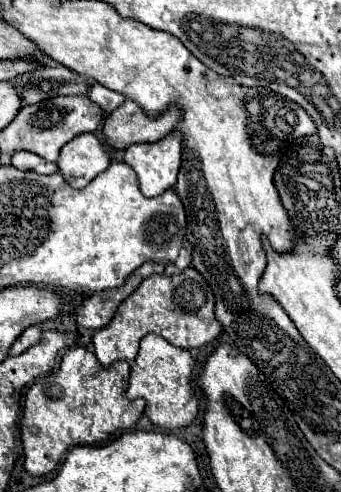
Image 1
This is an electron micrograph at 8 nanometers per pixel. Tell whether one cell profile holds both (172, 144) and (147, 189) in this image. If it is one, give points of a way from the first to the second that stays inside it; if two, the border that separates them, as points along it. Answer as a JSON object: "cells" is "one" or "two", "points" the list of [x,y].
{"cells":"one","points":[[169,159],[163,183]]}

